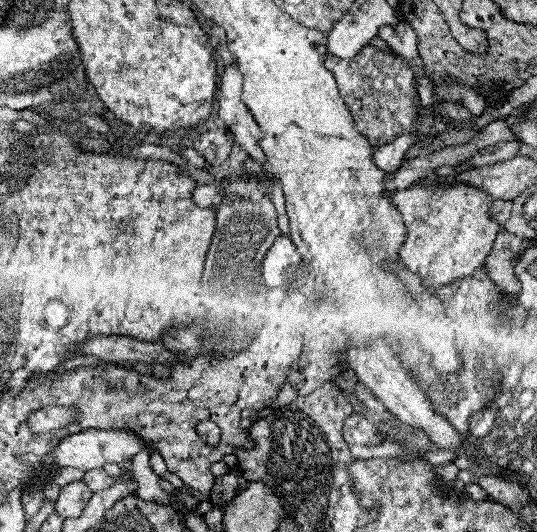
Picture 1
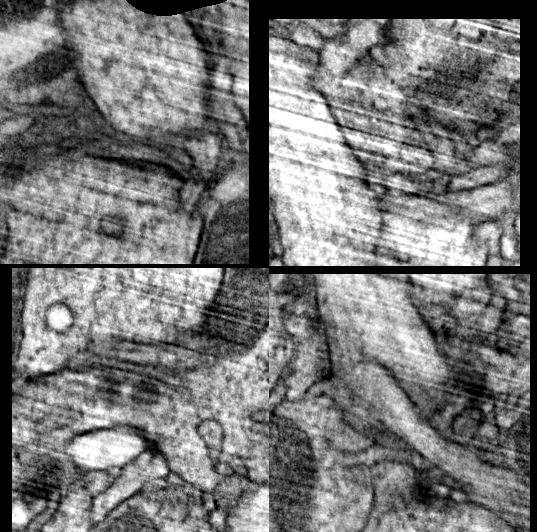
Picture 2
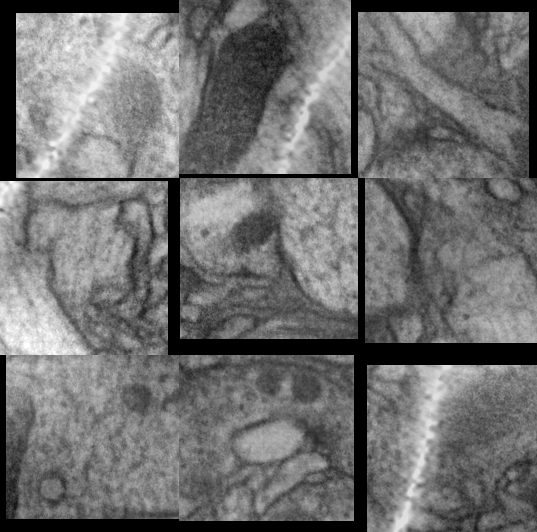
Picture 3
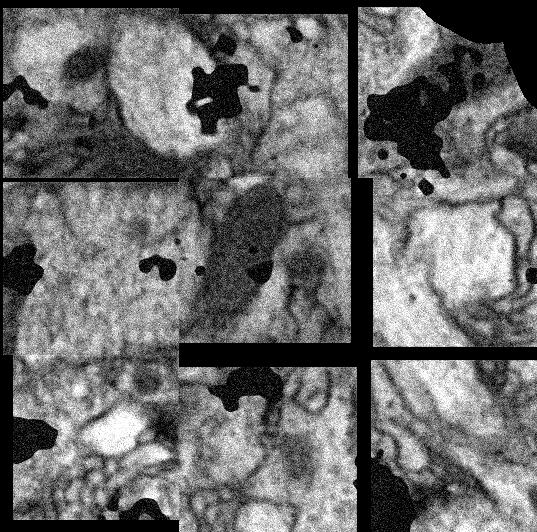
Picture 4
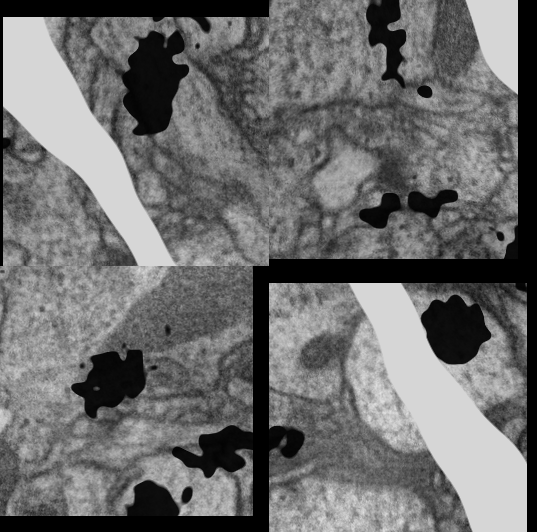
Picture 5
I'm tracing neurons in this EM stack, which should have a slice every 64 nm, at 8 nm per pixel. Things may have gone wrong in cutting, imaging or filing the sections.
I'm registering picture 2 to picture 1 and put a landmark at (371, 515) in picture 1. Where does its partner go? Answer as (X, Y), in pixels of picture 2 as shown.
(355, 520)

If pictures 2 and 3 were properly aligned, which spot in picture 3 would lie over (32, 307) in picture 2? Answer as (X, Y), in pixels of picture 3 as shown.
(24, 476)

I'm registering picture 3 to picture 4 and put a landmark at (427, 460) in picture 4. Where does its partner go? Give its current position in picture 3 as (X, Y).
(409, 104)

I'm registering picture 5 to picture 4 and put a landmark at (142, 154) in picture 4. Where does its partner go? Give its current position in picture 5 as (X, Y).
(375, 446)

